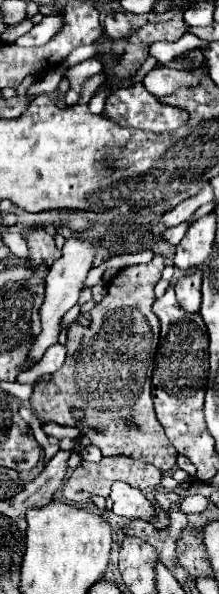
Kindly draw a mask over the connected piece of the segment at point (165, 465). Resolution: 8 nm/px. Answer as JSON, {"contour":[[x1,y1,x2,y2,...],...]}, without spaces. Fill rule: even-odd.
{"contour":[[156,255,148,265,132,265,122,269,108,285,108,295,104,297,102,303,94,307,94,315,86,317,86,325,72,323,68,331,68,355,60,371,52,375,50,383,38,383,30,403,32,409,56,423,64,425,74,425,70,407,82,407,86,411,86,421,88,423,98,423,104,433,92,433,92,431,82,431,82,437,88,437,92,445,102,449,102,455,128,455,134,459,142,459,146,463,156,465,160,471,168,471,176,465,176,449,170,445,162,425,158,423,154,415,154,405,152,405,152,395,150,395,150,381,152,381,152,371,154,371,154,355,156,347,160,343,160,321,152,311,152,303,156,301,154,297,154,287,160,281,160,275,166,267,166,259,162,255],[132,419,138,427,128,427,124,421]]}

